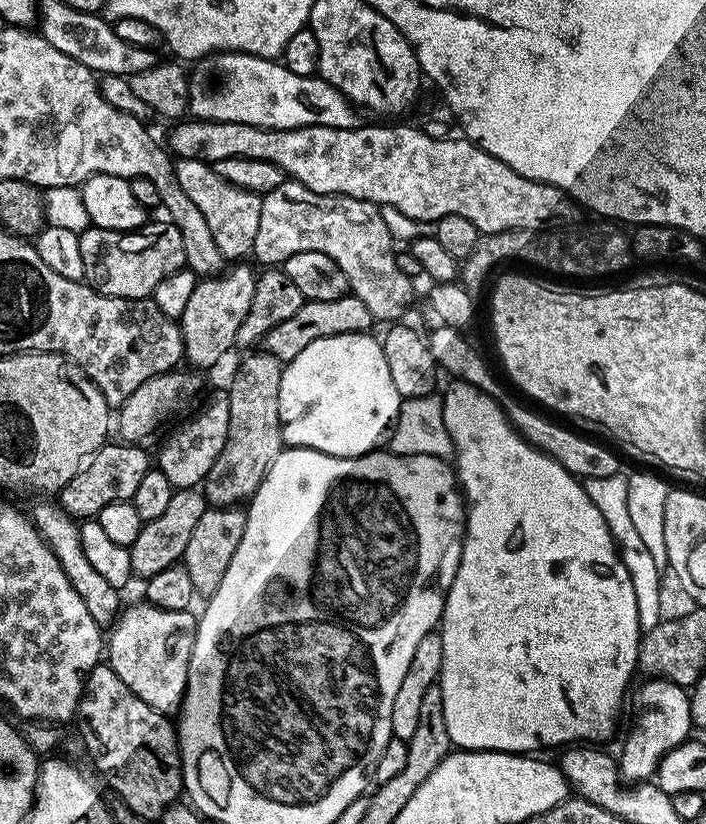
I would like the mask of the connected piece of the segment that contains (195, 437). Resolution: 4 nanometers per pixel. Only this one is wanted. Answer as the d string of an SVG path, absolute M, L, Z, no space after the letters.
M220 390L193 420L170 433L168 441L160 448L158 467L166 478L170 478L173 489L203 485L206 474L210 474L210 466L214 466L218 454L222 454L222 446L226 446L226 430L230 430L230 402L227 391Z

